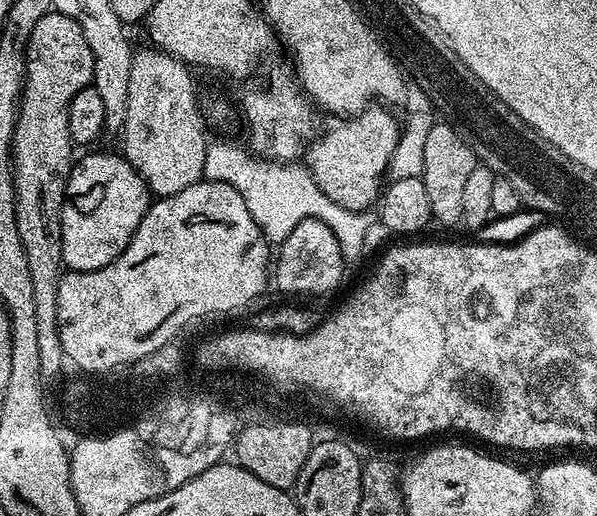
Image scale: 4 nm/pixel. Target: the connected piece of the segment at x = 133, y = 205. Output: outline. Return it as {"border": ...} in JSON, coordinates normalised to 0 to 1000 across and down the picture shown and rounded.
{"border":[[[157,295],[139,297],[144,300],[119,320],[117,347],[111,359],[111,386],[104,397],[104,512],[112,525],[159,523],[188,512],[188,504],[194,504],[194,496],[201,496],[208,481],[214,481],[228,442],[235,442],[235,426],[241,426],[255,390],[243,349],[209,304],[196,297],[151,297]]]}

